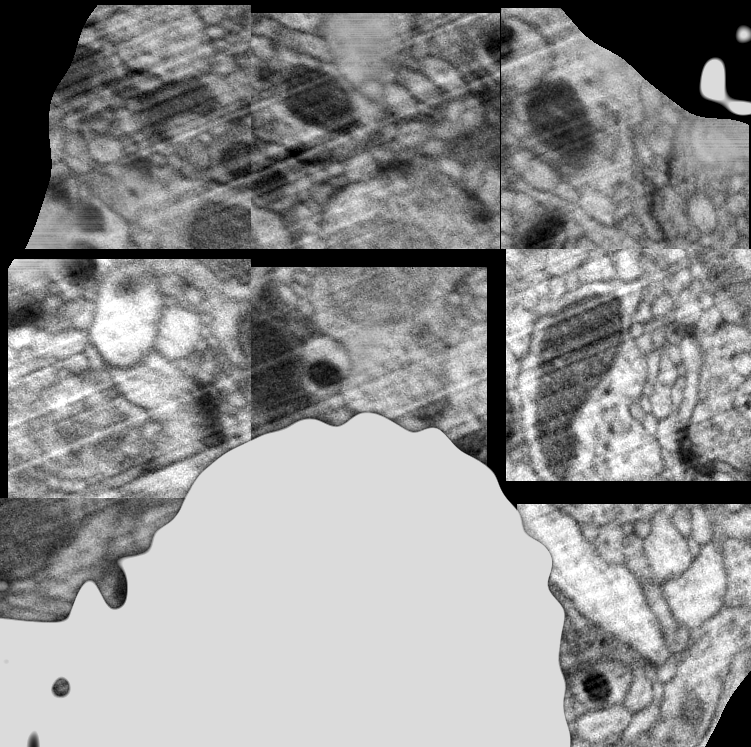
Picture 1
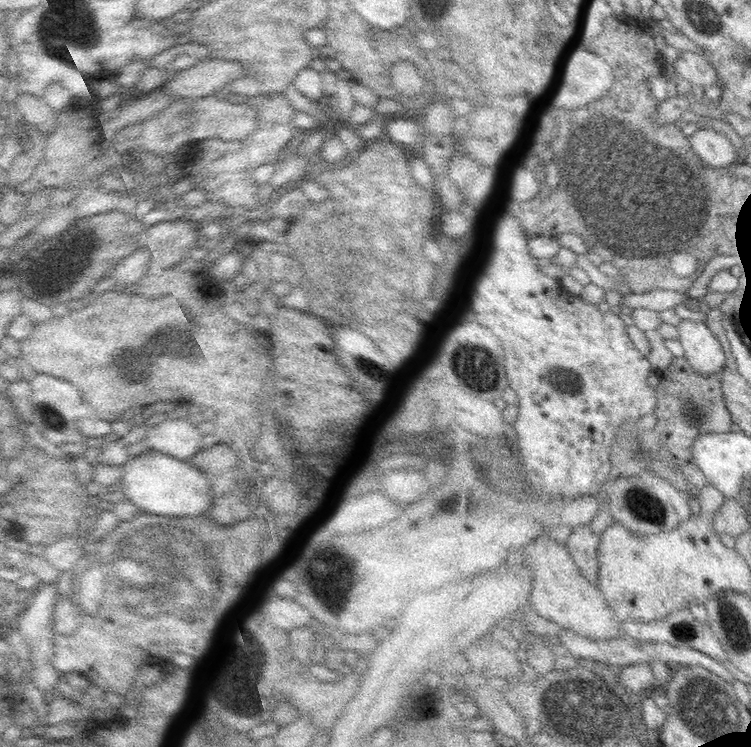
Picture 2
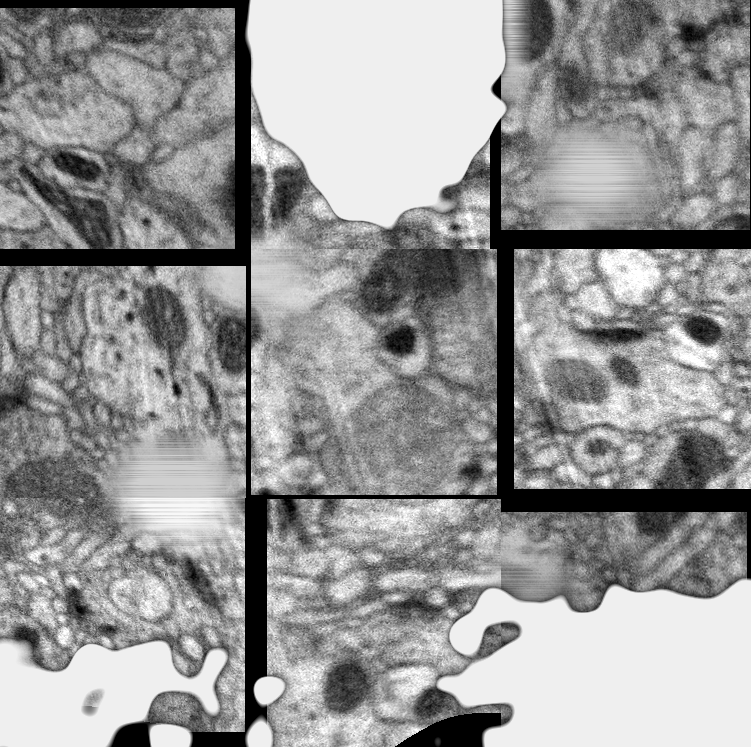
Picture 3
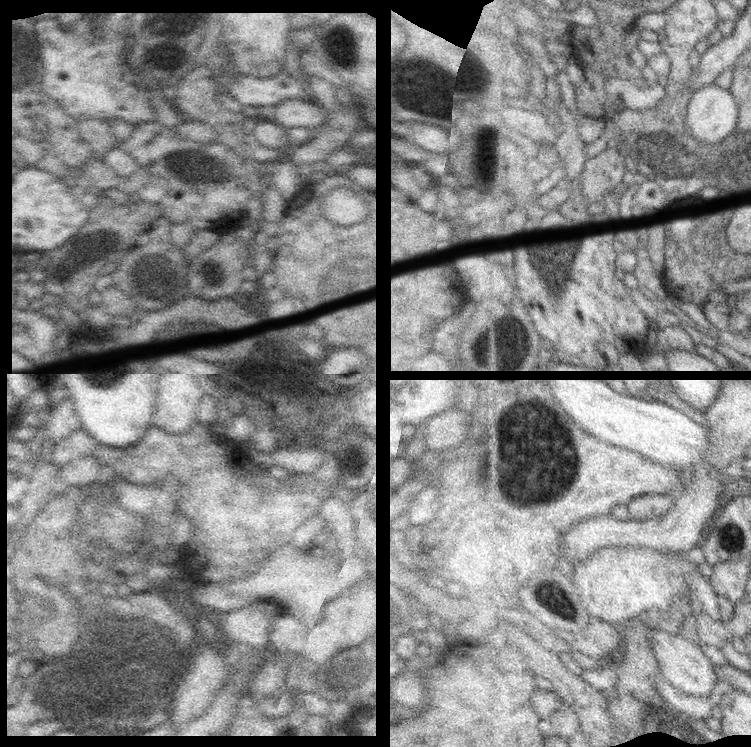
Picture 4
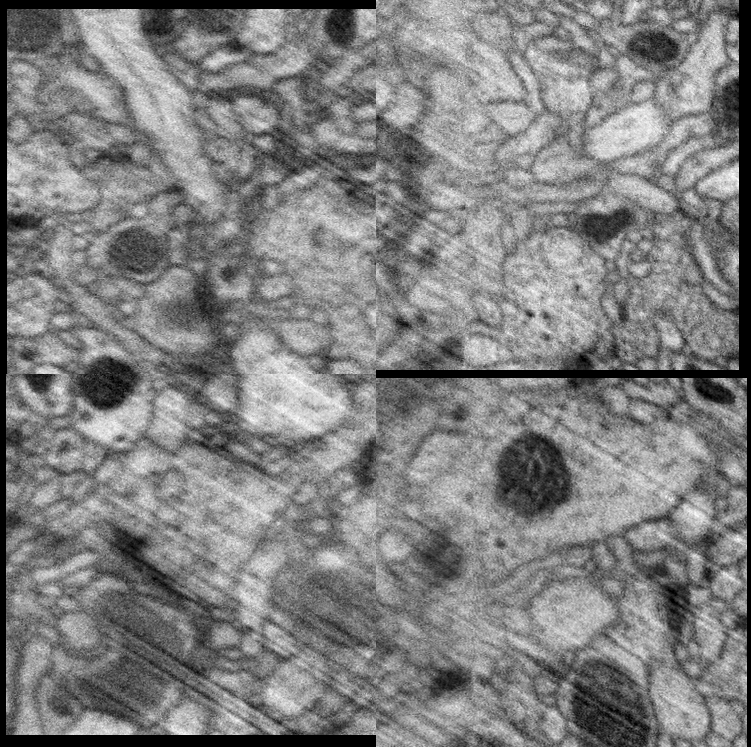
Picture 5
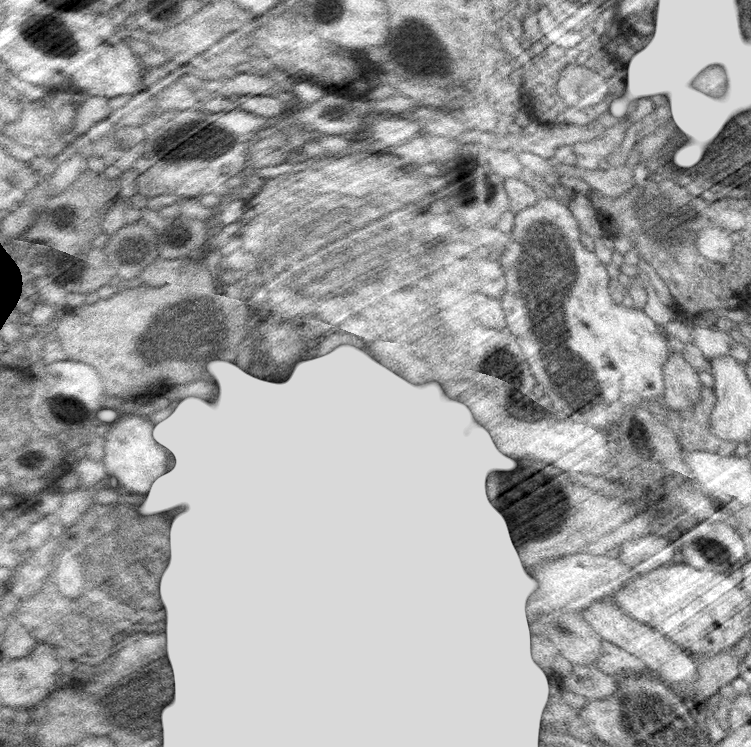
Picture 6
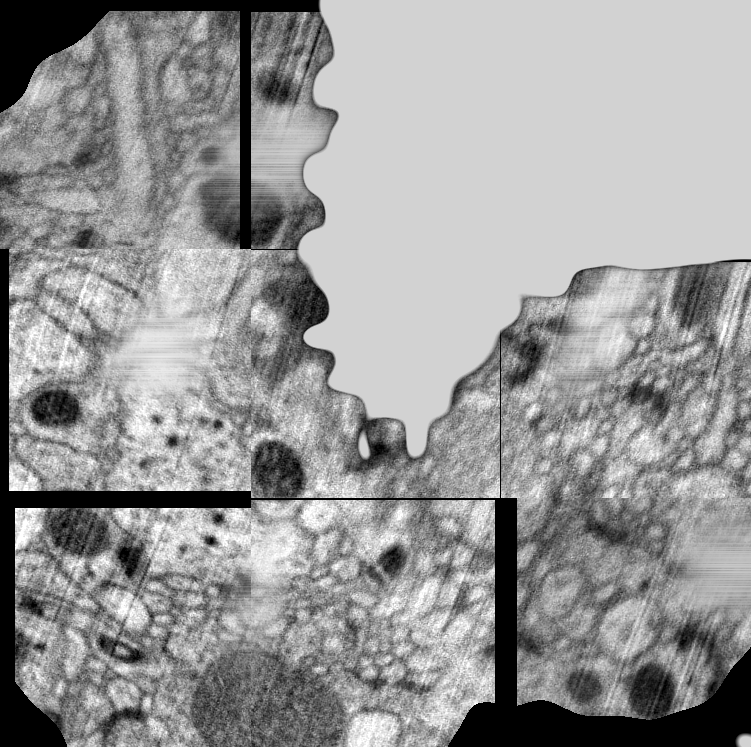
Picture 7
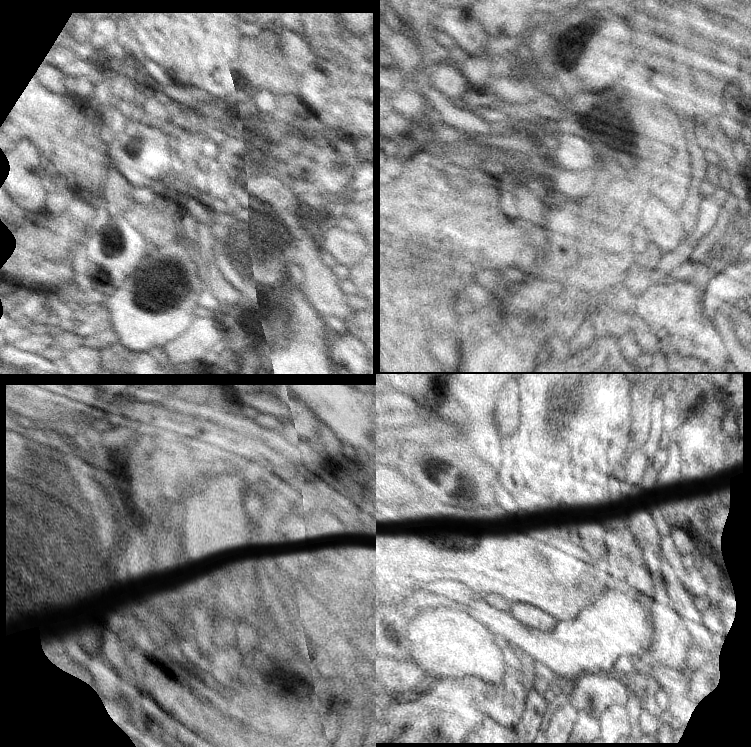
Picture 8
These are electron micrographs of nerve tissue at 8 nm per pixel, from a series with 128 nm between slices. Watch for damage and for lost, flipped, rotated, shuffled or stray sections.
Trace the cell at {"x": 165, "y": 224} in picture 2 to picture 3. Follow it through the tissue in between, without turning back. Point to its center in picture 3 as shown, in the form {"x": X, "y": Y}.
{"x": 596, "y": 449}

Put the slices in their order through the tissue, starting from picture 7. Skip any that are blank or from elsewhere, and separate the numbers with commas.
7, 2, 3, 6, 1, 4, 8, 5

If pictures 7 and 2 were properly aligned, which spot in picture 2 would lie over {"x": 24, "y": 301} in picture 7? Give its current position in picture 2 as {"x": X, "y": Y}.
{"x": 614, "y": 613}

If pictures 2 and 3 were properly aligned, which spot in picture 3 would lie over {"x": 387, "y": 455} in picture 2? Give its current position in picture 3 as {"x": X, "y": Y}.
{"x": 340, "y": 239}

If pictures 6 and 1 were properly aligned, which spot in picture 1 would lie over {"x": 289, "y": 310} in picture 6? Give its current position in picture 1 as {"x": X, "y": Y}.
{"x": 321, "y": 322}

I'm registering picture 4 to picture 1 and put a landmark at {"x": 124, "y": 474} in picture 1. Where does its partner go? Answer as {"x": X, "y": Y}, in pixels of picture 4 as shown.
{"x": 187, "y": 561}

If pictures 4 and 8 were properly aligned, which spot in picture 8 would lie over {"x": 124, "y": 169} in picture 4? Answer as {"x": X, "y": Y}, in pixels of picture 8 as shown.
{"x": 292, "y": 29}

